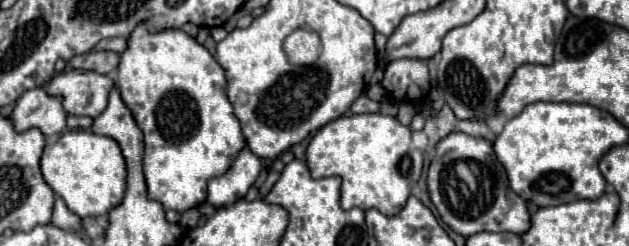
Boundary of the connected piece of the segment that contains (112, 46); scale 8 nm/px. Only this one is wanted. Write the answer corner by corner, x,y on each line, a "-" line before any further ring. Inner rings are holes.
110,38
101,41
91,51
114,51
122,53
126,50
127,46
123,38

